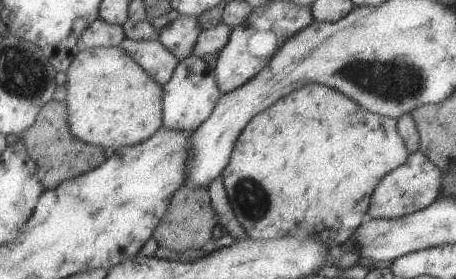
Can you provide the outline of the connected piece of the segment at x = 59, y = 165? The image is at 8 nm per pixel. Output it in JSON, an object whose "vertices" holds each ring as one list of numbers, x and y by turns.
{"vertices":[[50,101,40,111,36,124,22,135,28,152,43,172,45,190,57,189,64,181,89,173,108,160,108,153,103,153,102,148,81,141,72,133,68,119,67,101]]}

